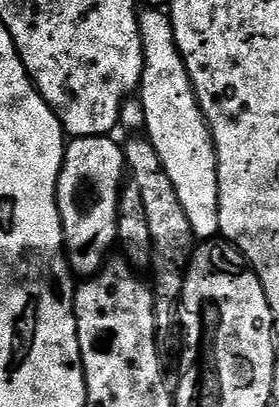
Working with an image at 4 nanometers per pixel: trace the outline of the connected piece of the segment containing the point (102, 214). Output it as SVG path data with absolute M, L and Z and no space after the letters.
M111 135L77 137L63 150L63 166L55 198L63 224L67 264L83 279L104 268L107 252L117 245L117 207L119 190L125 184L125 162L123 145L113 138Z

